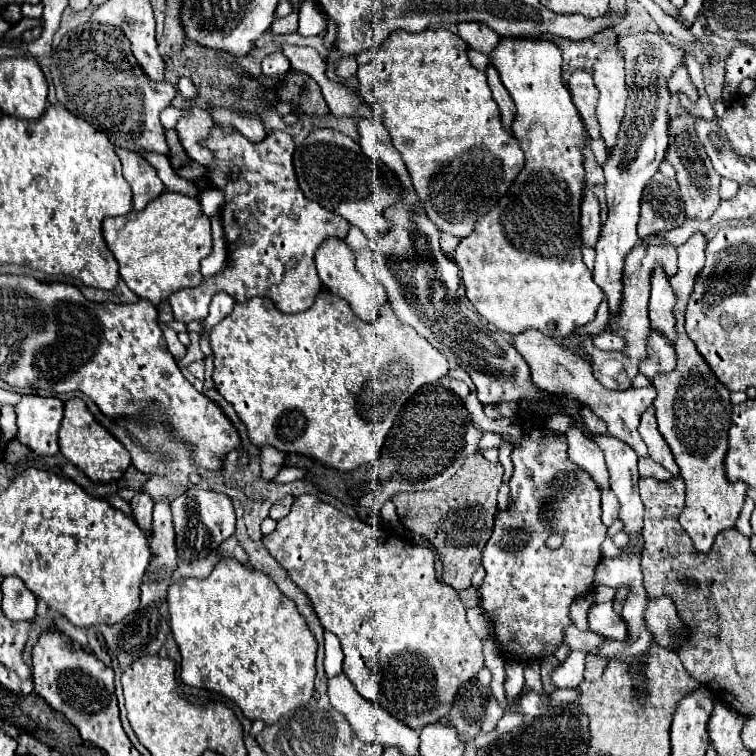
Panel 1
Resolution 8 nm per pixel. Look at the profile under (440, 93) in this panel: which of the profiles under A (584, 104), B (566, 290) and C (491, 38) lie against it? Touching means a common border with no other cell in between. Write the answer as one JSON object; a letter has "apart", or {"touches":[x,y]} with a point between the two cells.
{"A":"apart","B":{"touches":[508,188]},"C":{"touches":[463,39]}}

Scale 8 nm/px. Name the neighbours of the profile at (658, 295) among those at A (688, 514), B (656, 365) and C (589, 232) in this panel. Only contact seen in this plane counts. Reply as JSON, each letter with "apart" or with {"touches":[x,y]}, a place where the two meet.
{"A":{"touches":[672,309]},"B":{"touches":[662,334]},"C":"apart"}

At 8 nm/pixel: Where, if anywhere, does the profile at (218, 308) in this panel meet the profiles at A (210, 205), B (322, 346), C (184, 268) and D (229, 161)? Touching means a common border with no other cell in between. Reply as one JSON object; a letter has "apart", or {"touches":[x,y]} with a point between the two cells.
{"A":"apart","B":{"touches":[222,319]},"C":"apart","D":{"touches":[211,299]}}

